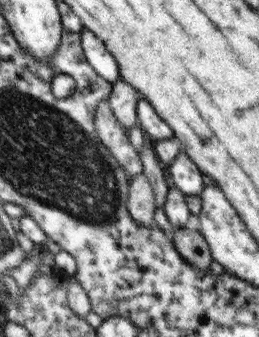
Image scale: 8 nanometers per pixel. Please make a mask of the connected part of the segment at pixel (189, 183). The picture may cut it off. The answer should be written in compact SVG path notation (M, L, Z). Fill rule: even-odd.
M179 151L167 169L168 177L173 180L174 187L190 196L198 196L207 182L199 168L184 152Z

